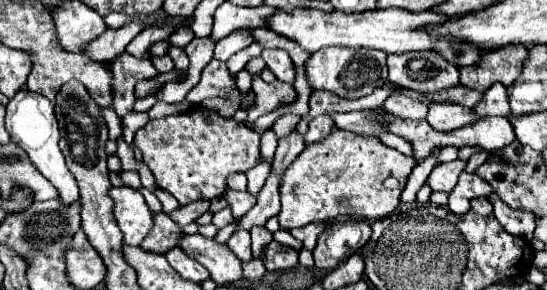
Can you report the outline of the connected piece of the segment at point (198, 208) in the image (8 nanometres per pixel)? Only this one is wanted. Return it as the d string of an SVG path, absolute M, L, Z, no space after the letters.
M198 199L198 201L192 201L188 205L182 205L178 209L174 209L172 213L168 213L168 217L178 223L180 227L188 225L188 223L194 223L196 217L200 217L202 213L206 213L210 207L210 201L208 199Z

